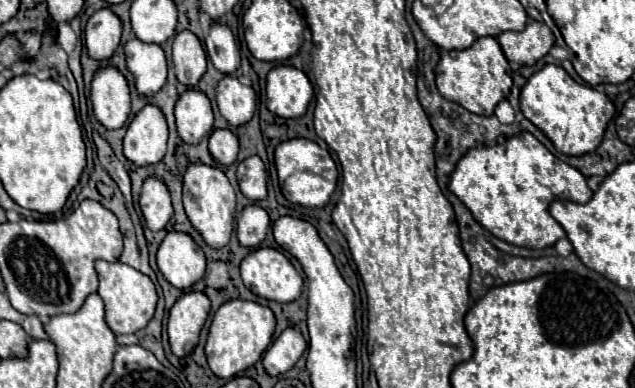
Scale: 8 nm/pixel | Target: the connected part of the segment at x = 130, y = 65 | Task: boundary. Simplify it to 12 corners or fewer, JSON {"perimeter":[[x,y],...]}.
{"perimeter":[[125,44],[127,70],[141,96],[153,98],[167,82],[157,44]]}

